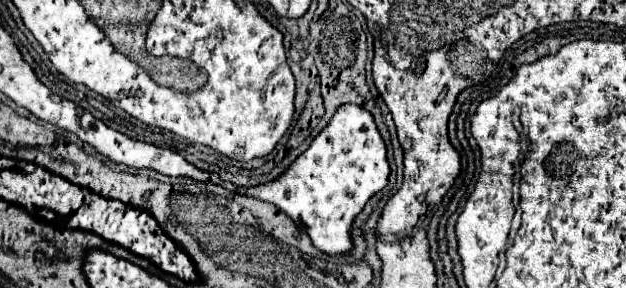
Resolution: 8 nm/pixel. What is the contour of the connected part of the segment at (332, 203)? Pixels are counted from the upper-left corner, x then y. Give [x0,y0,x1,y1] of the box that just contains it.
[222,104,390,254]

